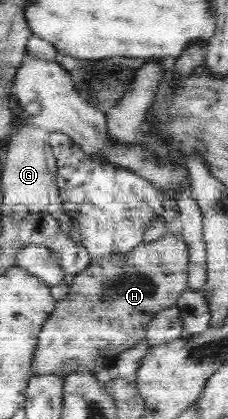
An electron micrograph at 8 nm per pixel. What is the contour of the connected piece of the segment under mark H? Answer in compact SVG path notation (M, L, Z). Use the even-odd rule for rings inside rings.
M182 233L164 235L148 243L133 247L126 254L114 254L102 263L90 264L76 275L69 287L68 295L56 302L43 331L40 331L37 353L32 363L32 377L44 374L72 374L72 371L96 373L104 368L106 359L117 357L145 339L148 324L159 311L177 303L177 299L188 288L188 259L190 247Z

